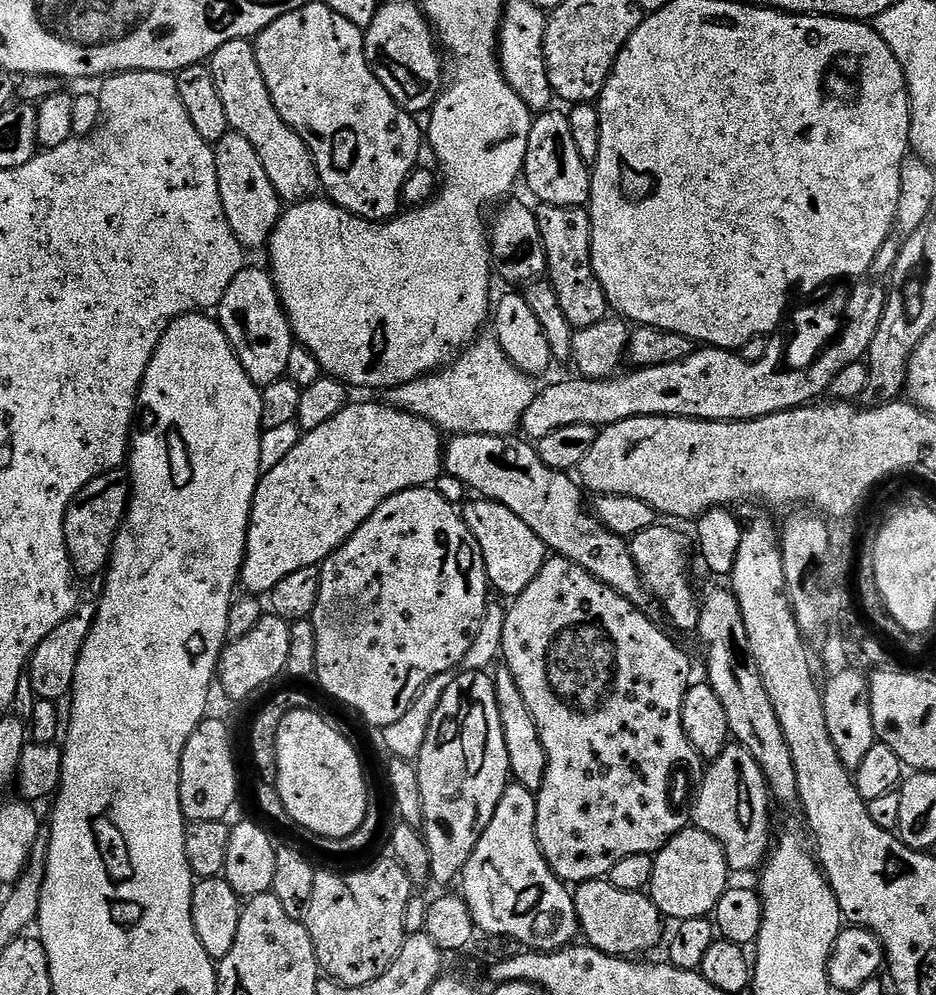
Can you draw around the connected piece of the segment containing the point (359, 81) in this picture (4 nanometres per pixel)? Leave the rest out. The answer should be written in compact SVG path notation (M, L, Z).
M310 2L298 10L290 10L290 14L282 14L282 18L270 22L270 26L266 26L266 30L262 30L256 35L254 43L258 70L262 70L262 78L266 78L266 90L270 90L270 98L274 98L274 106L278 110L278 114L282 114L286 126L290 126L298 134L298 138L302 138L302 142L306 142L306 146L318 166L320 186L326 193L327 199L331 200L333 204L337 204L338 207L344 208L356 216L361 216L364 220L391 220L401 211L400 195L406 178L421 163L422 128L421 125L420 128L416 125L417 117L402 106L398 106L398 102L394 102L394 98L390 98L386 86L382 86L382 82L378 82L376 73L364 53L363 31L358 26L354 26L354 22L350 22L350 18L342 18L342 14L330 10L330 6L326 2L320 2L320 4Z

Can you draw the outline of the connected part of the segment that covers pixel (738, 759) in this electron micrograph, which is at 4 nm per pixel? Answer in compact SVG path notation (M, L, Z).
M729 743L728 747L722 750L720 757L705 767L704 777L700 779L700 787L696 789L694 799L696 801L692 804L692 812L690 808L691 823L719 842L726 854L728 867L733 873L755 873L767 861L774 844L772 812L768 809L770 793L758 762L754 762L752 755L740 744Z

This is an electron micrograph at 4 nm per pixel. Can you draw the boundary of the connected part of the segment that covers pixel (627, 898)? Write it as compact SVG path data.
M606 878L587 880L574 888L576 918L579 931L593 948L611 956L635 957L635 952L648 952L660 940L664 932L665 917L660 915L658 906L651 895L644 892L618 890Z

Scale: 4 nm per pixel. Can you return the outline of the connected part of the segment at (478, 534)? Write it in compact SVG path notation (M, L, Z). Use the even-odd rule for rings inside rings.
M472 499L463 505L462 515L470 534L474 534L482 550L488 583L507 598L520 596L522 590L526 590L526 586L530 586L530 582L538 578L538 570L542 570L550 553L544 547L542 538L538 538L538 534L534 534L534 530L530 530L530 526L526 526L526 522L518 518L518 514L514 514L514 510L506 510L506 506L493 500Z

